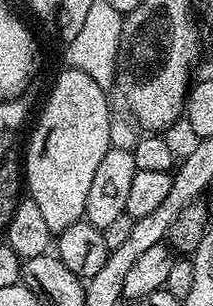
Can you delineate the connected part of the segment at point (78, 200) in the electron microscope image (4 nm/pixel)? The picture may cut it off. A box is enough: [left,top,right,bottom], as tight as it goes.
[22,68,114,234]

